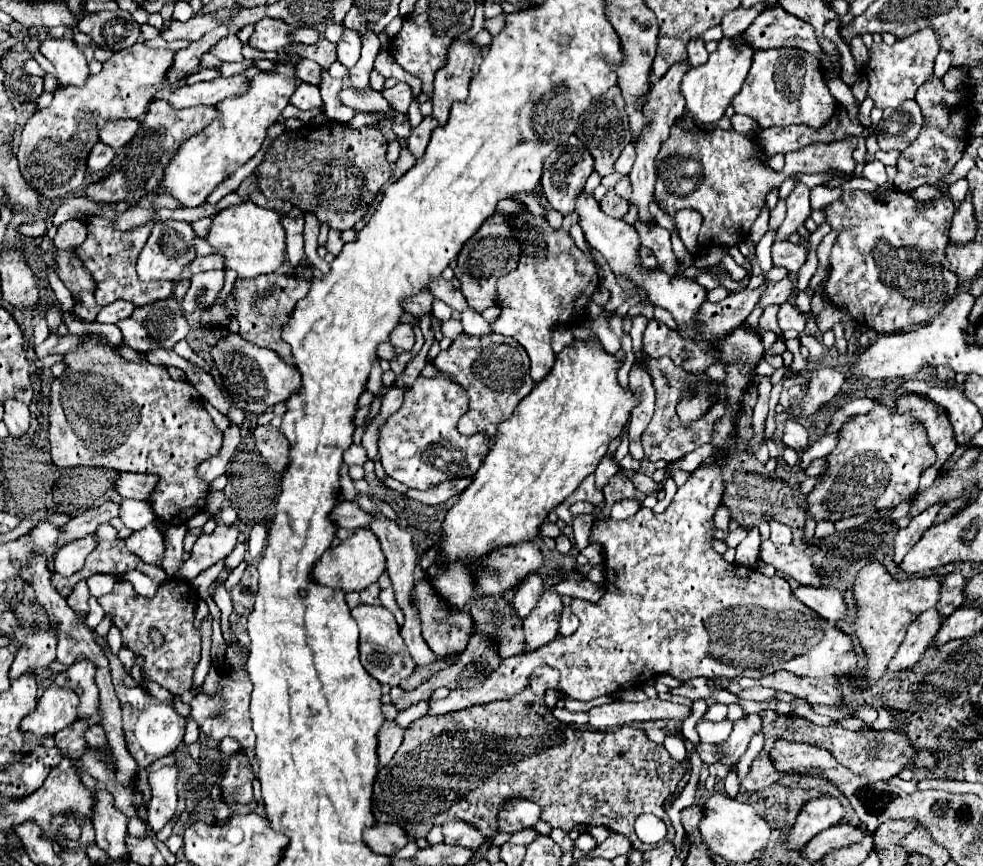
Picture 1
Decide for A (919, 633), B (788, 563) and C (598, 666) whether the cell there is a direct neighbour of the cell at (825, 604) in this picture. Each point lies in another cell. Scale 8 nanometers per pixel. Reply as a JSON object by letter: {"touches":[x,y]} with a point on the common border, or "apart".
{"A":"apart","B":{"touches":[812,586]},"C":{"touches":[811,608]}}

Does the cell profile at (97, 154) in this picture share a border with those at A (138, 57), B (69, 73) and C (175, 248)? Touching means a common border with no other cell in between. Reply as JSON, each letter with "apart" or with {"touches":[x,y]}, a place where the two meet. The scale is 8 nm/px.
{"A":{"touches":[88,155]},"B":"apart","C":"apart"}

